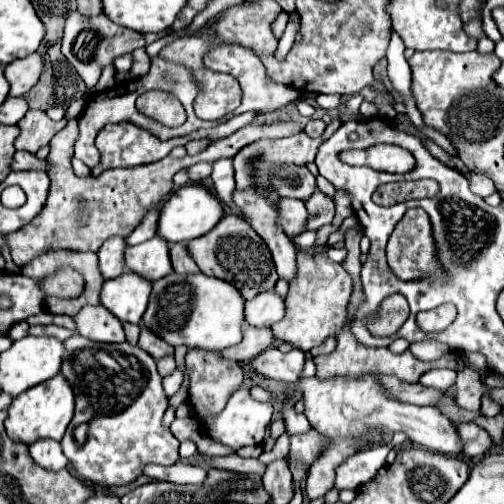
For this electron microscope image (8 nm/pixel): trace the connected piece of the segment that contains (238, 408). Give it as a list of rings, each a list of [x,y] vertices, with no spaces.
[[[247,385],[237,387],[233,391],[233,395],[229,397],[225,409],[207,421],[207,431],[209,431],[211,439],[215,439],[223,445],[229,445],[235,451],[241,447],[247,447],[247,445],[261,445],[267,435],[267,427],[269,427],[271,415],[273,415],[273,407],[267,403],[255,401],[249,391],[251,391],[251,387],[247,387]]]

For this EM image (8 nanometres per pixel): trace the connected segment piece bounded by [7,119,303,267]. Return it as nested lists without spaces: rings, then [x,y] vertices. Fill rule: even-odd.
[[[289,119],[289,121],[277,121],[277,123],[265,123],[255,125],[249,123],[247,127],[235,131],[229,137],[213,141],[203,153],[185,155],[183,159],[165,157],[161,161],[155,161],[151,165],[139,165],[131,169],[107,169],[99,177],[77,177],[71,169],[71,155],[73,155],[73,143],[77,139],[77,121],[69,121],[65,129],[61,129],[51,139],[51,151],[49,157],[53,169],[49,171],[51,187],[45,201],[45,207],[41,213],[29,221],[25,227],[21,227],[15,233],[7,235],[7,243],[11,247],[11,257],[15,265],[25,267],[31,259],[53,251],[53,249],[65,249],[65,251],[99,251],[105,239],[113,235],[127,237],[143,219],[143,215],[155,207],[163,197],[167,197],[173,191],[173,175],[187,165],[201,163],[201,161],[217,161],[223,157],[235,157],[239,149],[245,145],[259,141],[259,139],[279,139],[289,137],[303,131],[303,127]]]

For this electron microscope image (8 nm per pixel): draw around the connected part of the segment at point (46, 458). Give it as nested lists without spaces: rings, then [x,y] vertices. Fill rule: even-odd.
[[[39,439],[39,441],[31,443],[29,453],[35,459],[35,463],[39,463],[41,467],[45,467],[49,471],[59,471],[69,463],[61,451],[61,445],[53,439]]]

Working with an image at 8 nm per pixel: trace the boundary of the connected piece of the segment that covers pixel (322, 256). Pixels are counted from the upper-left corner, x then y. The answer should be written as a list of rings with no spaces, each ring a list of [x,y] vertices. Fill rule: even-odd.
[[[296,245],[297,275],[289,283],[289,293],[285,299],[287,313],[275,323],[273,335],[301,351],[309,351],[321,345],[329,335],[335,335],[343,329],[347,321],[347,305],[353,293],[353,279],[343,269],[341,263],[331,261],[327,253],[304,252]]]

